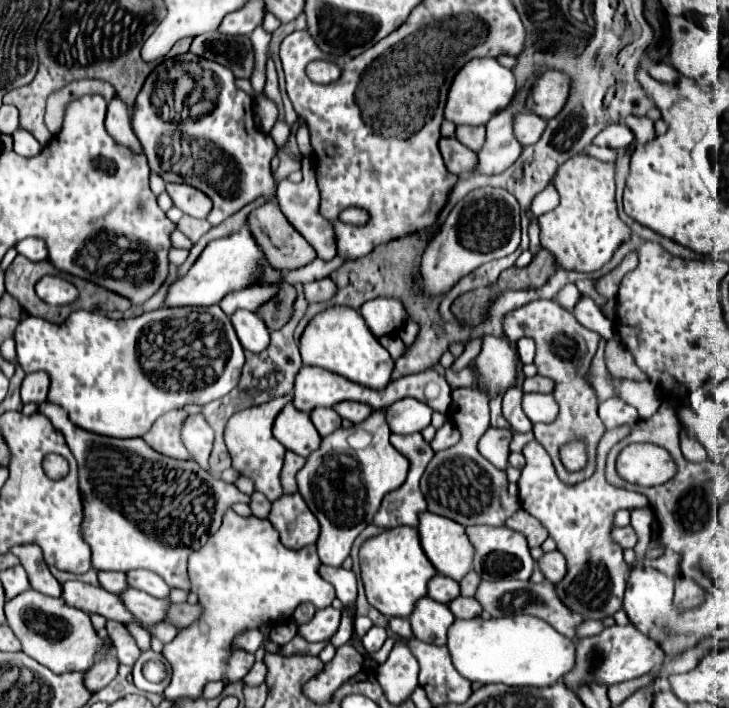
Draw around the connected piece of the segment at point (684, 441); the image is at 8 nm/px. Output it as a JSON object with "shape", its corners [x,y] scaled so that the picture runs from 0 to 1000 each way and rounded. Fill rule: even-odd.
{"shape":[[[938,605],[933,607],[933,630],[936,630],[938,647],[944,647],[947,653],[966,653],[971,647],[968,633],[960,624],[955,624]]]}

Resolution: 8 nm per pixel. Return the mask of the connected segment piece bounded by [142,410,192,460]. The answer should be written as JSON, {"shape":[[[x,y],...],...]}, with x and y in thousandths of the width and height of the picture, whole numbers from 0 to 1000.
{"shape":[[[236,579],[225,588],[219,588],[211,602],[195,616],[209,636],[219,641],[230,641],[230,647],[247,647],[247,650],[263,650],[263,641],[250,627],[247,610],[252,602],[252,590],[258,585],[252,579]]]}

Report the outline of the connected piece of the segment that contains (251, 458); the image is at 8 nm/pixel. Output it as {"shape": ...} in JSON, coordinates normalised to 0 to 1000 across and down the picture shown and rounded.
{"shape":[[[401,556],[376,562],[376,565],[370,565],[365,571],[357,571],[357,573],[337,576],[337,579],[321,585],[313,593],[310,613],[307,613],[307,621],[310,621],[310,630],[316,636],[321,661],[332,672],[346,675],[348,684],[351,684],[351,692],[365,698],[370,706],[379,706],[379,703],[390,701],[390,692],[384,686],[384,664],[387,664],[387,655],[390,655],[392,633],[373,616],[373,602],[376,602],[379,585],[384,585],[384,579],[392,571],[401,571]]]}

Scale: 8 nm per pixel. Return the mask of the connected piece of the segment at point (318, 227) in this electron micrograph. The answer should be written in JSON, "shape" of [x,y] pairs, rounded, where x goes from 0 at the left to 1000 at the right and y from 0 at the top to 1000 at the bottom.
{"shape":[[[417,232],[417,254],[412,260],[403,260],[398,254],[384,254],[380,261],[379,282],[384,297],[390,299],[390,305],[395,308],[395,314],[425,342],[425,347],[436,356],[436,364],[442,367],[455,367],[461,362],[461,328],[455,314],[450,314],[439,297],[439,268],[436,268],[436,257],[433,257],[433,243],[428,232]]]}

